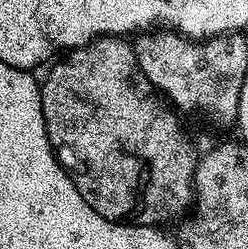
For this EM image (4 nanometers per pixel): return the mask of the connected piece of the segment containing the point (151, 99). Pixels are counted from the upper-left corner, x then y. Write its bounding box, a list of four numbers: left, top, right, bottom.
[40,37,199,227]

